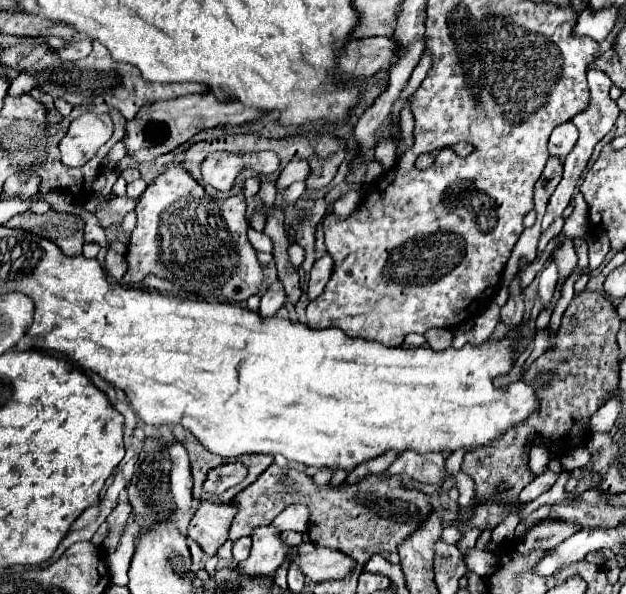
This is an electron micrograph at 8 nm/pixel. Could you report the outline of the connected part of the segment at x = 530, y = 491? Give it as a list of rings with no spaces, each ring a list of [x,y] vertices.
[[[551,459],[547,473],[543,473],[543,475],[535,477],[535,479],[533,479],[533,481],[531,481],[531,483],[529,483],[521,493],[519,493],[519,503],[529,503],[529,501],[537,499],[541,493],[549,491],[549,489],[551,489],[551,485],[555,483],[555,477],[557,477],[557,473],[555,473],[555,471],[563,471],[563,469],[561,469],[561,461]]]

